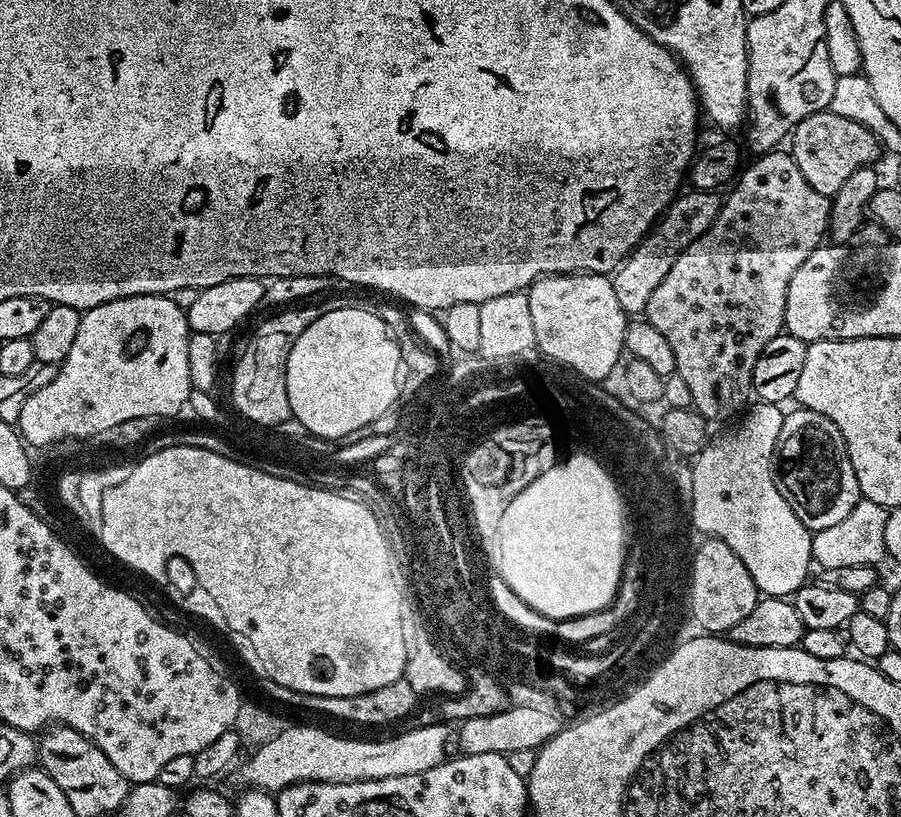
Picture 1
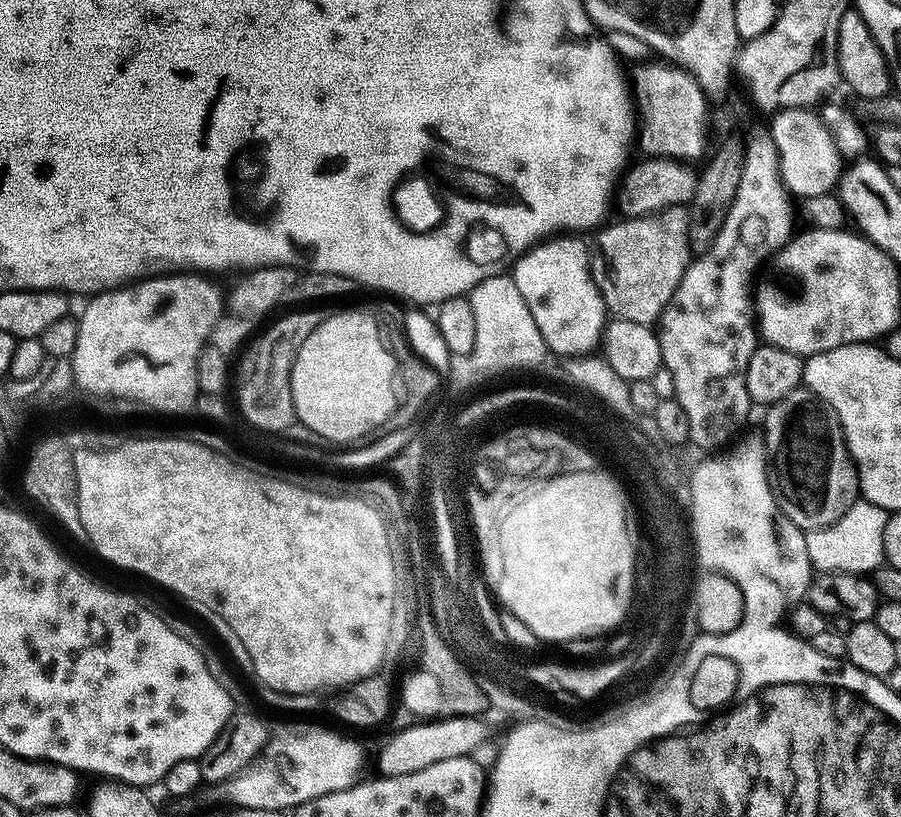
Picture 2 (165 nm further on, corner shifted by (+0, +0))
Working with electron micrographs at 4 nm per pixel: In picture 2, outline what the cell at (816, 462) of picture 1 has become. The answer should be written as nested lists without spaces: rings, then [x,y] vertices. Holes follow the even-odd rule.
[[[801,386],[765,412],[762,439],[780,509],[801,530],[831,527],[860,496],[856,463],[848,452],[836,411]]]

